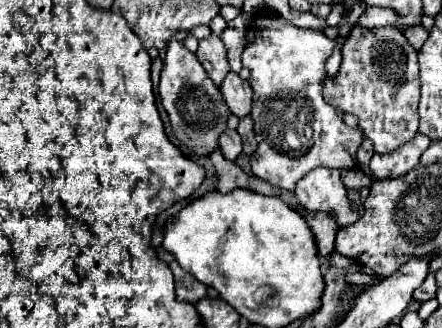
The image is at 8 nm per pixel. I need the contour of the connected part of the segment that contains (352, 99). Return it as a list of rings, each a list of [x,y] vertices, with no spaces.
[[[351,27],[343,45],[343,61],[335,77],[323,83],[329,105],[359,119],[361,131],[375,143],[377,153],[389,153],[417,135],[419,129],[419,65],[417,51],[405,41],[403,31],[391,27]]]

